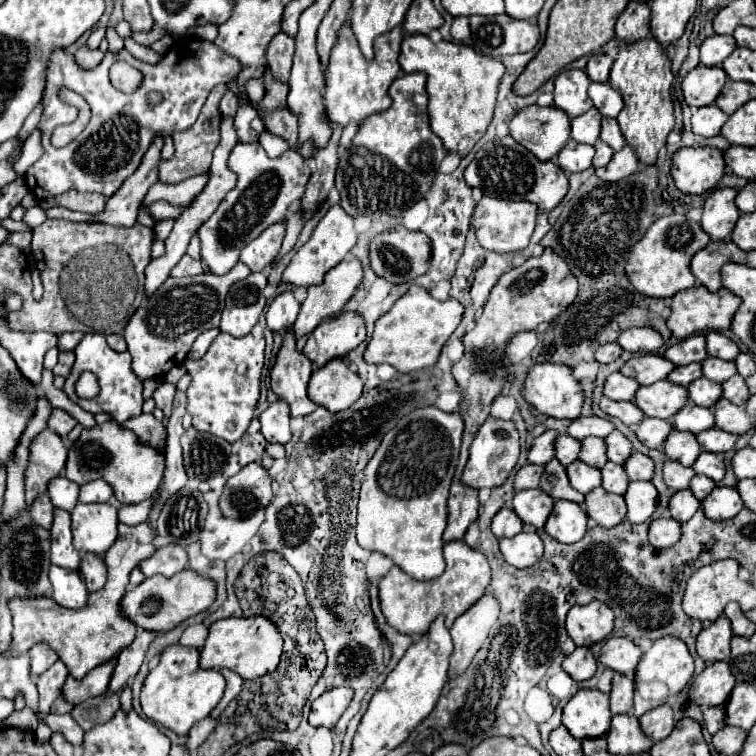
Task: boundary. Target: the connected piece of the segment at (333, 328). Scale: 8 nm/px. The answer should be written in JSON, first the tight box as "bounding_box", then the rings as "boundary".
{"bounding_box":[302,312,366,368],"boundary":[[[342,312],[340,316],[322,322],[310,334],[302,352],[316,368],[322,368],[326,362],[346,356],[350,350],[360,346],[364,338],[366,326],[362,316],[354,312]]]}

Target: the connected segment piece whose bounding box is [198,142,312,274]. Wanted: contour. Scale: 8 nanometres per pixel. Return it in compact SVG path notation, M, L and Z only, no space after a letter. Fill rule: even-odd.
M258 142L238 144L230 154L228 166L238 174L238 184L232 192L226 194L210 220L206 220L198 230L202 242L202 260L212 274L230 272L238 262L242 248L250 240L258 238L270 224L284 220L286 208L294 200L302 198L306 182L312 174L306 166L306 160L296 150L288 150L278 158L270 158Z

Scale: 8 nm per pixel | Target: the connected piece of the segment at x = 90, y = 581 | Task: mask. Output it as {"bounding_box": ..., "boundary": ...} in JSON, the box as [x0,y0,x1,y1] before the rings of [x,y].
{"bounding_box":[80,554,106,592],"boundary":[[[84,554],[80,562],[80,574],[86,582],[88,592],[96,592],[106,584],[106,564],[100,554]]]}

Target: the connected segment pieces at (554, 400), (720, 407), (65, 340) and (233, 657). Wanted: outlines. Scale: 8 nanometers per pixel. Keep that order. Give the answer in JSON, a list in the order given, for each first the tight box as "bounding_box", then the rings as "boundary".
[{"bounding_box":[522,362,584,420],"boundary":[[[550,362],[534,364],[528,368],[528,374],[522,386],[522,396],[540,414],[546,414],[552,418],[568,418],[568,420],[574,420],[580,416],[582,402],[584,402],[582,388],[578,380],[574,380],[572,370],[566,368],[564,364],[550,364]]]},{"bounding_box":[712,398,754,436],"boundary":[[[720,398],[718,404],[712,406],[712,412],[716,418],[716,422],[714,422],[716,430],[724,430],[728,434],[740,436],[754,426],[754,420],[746,414],[746,410],[742,406],[736,406],[724,398]]]},{"bounding_box":[58,332,82,350],"boundary":[[[64,332],[58,336],[58,348],[60,350],[74,350],[78,346],[78,342],[82,340],[82,332]]]},{"bounding_box":[200,616,282,680],"boundary":[[[240,616],[222,618],[210,626],[206,644],[200,650],[202,668],[230,668],[238,672],[244,680],[254,680],[276,670],[282,654],[282,636],[276,624],[266,616]]]}]

